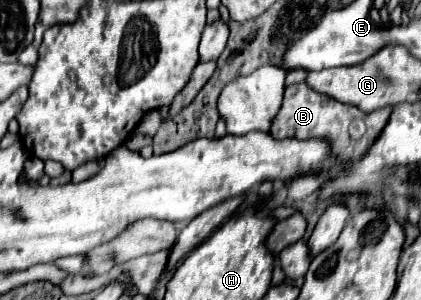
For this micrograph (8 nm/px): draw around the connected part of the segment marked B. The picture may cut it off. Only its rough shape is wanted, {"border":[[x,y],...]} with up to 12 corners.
{"border":[[306,83],[290,85],[272,137],[328,137],[358,159],[392,107],[364,113]]}

